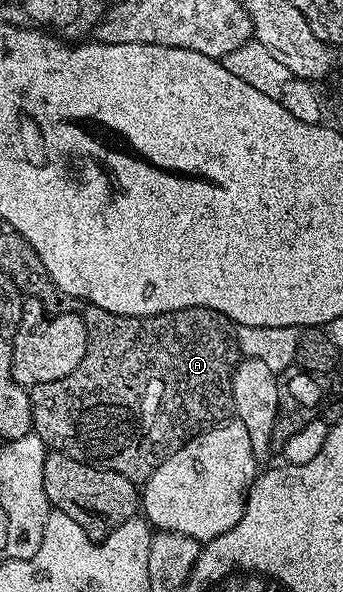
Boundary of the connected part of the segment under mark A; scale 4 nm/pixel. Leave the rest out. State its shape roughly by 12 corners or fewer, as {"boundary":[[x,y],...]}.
{"boundary":[[213,308],[83,314],[30,387],[51,450],[142,484],[232,417]]}

